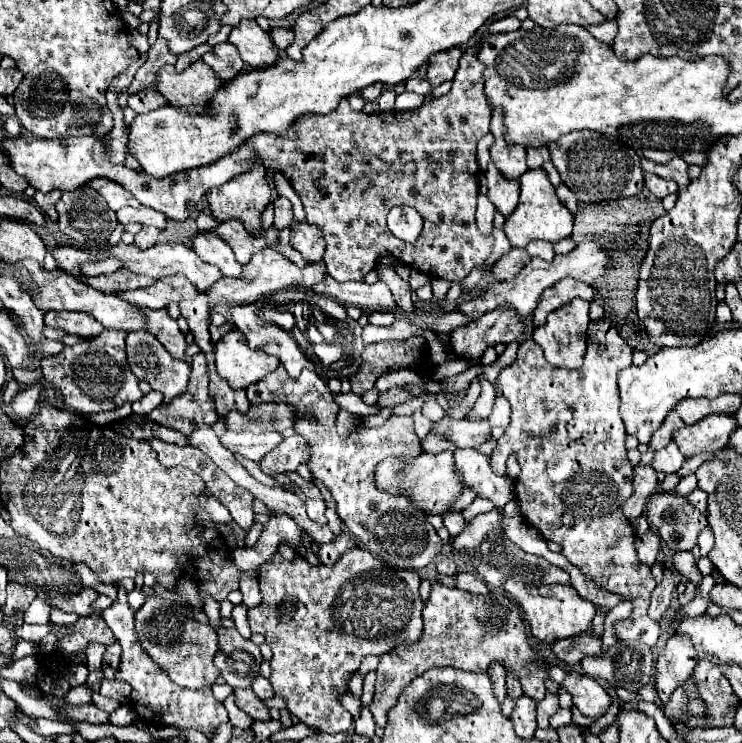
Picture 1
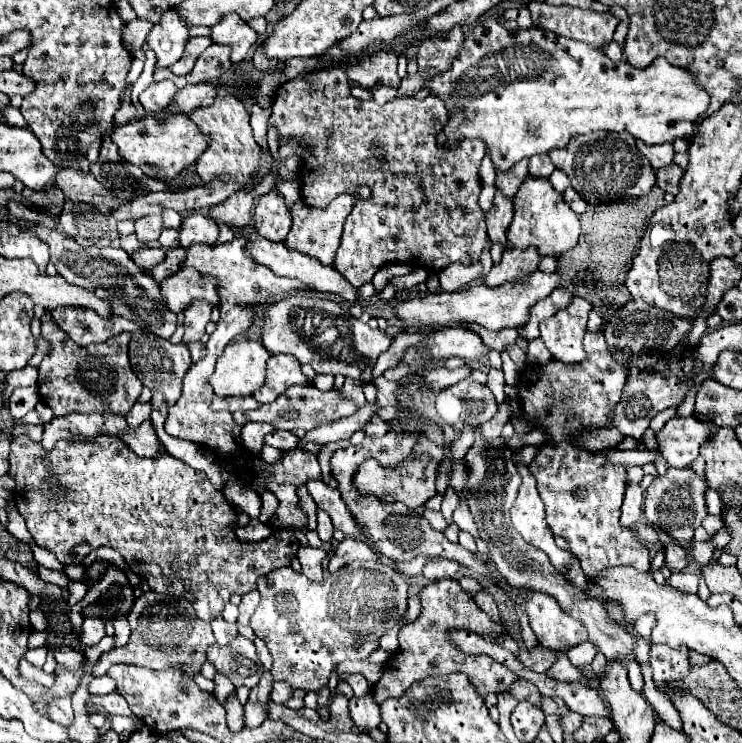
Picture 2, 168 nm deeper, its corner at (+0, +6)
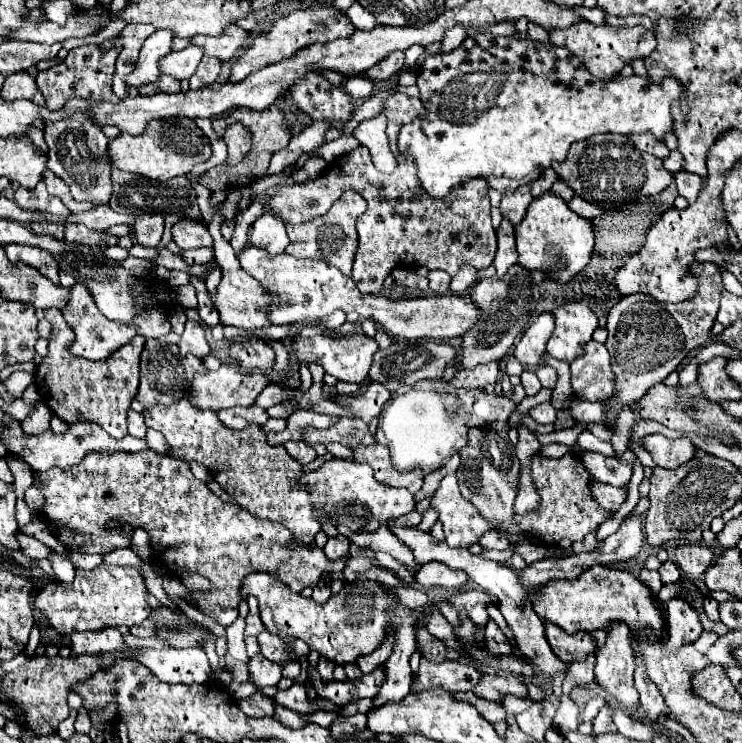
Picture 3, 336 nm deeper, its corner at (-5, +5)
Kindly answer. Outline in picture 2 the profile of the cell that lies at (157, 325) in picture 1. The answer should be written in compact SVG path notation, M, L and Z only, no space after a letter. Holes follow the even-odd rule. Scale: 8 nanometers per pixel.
M35 226L33 230L39 236L39 240L49 244L51 262L67 282L83 286L87 290L89 290L89 284L95 284L95 296L109 302L113 316L129 318L141 330L153 332L161 338L173 336L173 332L177 328L177 316L171 310L167 310L167 304L163 302L163 298L159 294L159 284L151 276L143 274L137 268L137 264L129 258L127 252L123 252L121 248L111 248L111 246L83 248L67 234L59 232L59 230L49 230L45 226Z

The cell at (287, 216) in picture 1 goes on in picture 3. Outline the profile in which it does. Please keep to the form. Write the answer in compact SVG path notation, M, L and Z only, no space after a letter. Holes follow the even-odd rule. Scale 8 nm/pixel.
M266 211L252 223L252 235L250 243L254 247L262 247L268 251L268 255L284 253L286 245L290 243L286 225L280 217L276 217L272 211Z

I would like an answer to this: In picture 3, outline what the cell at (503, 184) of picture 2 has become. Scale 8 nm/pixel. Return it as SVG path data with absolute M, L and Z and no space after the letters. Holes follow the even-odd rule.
M530 185L518 187L514 193L502 197L502 201L500 201L500 211L502 211L504 217L508 217L508 219L516 225L516 223L520 223L520 219L524 217L530 201L532 201Z

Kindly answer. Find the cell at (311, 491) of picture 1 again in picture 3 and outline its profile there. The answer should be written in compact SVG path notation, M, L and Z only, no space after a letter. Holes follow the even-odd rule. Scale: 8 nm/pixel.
M386 525L378 527L376 531L372 533L366 533L366 531L350 531L350 529L342 529L346 533L346 537L358 545L358 547L368 547L372 551L384 551L384 553L390 553L392 557L396 557L400 563L408 565L412 571L416 569L416 563L412 563L412 553L402 547L404 543L400 543L390 531Z

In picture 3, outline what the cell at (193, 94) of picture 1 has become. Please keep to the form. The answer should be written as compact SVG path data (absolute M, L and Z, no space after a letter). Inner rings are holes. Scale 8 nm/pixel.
M230 123L224 131L224 141L228 149L252 149L252 135L242 123Z

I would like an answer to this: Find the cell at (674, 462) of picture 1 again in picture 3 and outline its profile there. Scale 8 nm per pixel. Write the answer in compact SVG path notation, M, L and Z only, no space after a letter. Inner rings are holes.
M586 451L580 459L596 481L608 483L612 487L628 485L633 474L633 466L628 461L622 461L622 457L608 457L596 451Z

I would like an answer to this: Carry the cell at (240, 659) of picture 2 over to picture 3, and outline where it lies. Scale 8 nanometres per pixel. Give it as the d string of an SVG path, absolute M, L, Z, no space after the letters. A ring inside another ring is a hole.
M294 655L284 661L284 663L270 663L268 659L264 659L262 663L248 663L248 677L250 681L258 687L258 689L264 689L264 687L270 687L270 685L278 685L278 681L282 679L282 670L288 662L296 662Z

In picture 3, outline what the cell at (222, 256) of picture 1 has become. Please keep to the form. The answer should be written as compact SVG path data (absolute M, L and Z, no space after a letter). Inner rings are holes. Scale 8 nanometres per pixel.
M182 219L172 227L172 239L180 249L194 249L194 247L212 247L212 235L206 223L194 219Z

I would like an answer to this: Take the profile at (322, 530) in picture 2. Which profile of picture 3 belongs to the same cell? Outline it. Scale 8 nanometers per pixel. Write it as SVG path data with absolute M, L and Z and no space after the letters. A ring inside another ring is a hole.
M336 535L336 537L328 537L328 543L324 545L324 553L328 559L336 561L344 553L348 553L348 547L350 547L350 541L344 535Z

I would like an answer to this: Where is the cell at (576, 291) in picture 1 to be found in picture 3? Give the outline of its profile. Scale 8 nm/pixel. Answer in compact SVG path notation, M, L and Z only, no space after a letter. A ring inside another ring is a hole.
M542 313L538 319L526 329L526 333L520 337L520 341L514 347L514 355L522 361L526 367L536 367L542 359L542 353L546 351L546 341L554 331L554 315Z

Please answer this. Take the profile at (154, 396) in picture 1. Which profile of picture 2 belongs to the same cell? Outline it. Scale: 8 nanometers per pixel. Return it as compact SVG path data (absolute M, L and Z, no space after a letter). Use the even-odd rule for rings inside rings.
M135 402L133 410L127 414L127 424L131 424L133 428L139 426L141 422L145 422L151 414L151 404L149 402Z

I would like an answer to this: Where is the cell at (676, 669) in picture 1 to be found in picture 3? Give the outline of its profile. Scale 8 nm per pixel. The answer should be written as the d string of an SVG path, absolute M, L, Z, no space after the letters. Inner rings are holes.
M672 599L666 603L666 613L668 613L668 625L670 625L670 635L668 641L664 641L664 651L666 653L678 653L678 649L686 643L694 643L696 637L702 631L702 623L698 619L698 613L692 611L692 607L684 599Z

